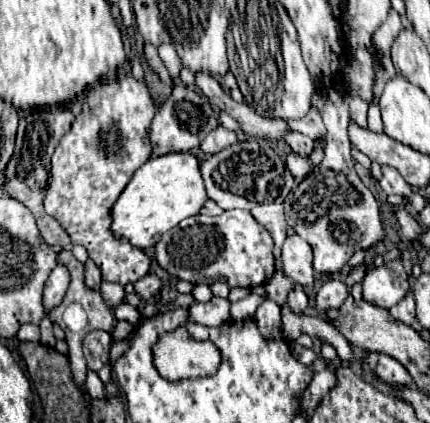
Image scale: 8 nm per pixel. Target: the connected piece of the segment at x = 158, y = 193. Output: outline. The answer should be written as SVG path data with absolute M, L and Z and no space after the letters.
M175 152L155 156L135 172L127 188L121 192L111 208L111 232L117 238L127 240L139 250L147 250L159 242L159 238L177 226L181 220L199 214L207 194L199 172L199 162L189 152Z

